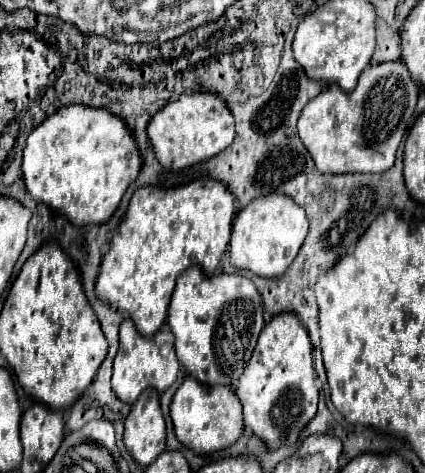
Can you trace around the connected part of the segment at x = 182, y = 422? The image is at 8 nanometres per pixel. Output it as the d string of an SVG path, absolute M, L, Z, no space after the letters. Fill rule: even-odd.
M184 377L182 385L178 387L172 399L170 415L178 441L196 453L214 453L226 449L234 445L244 431L242 405L236 393L230 387L210 387L198 383L194 377Z

